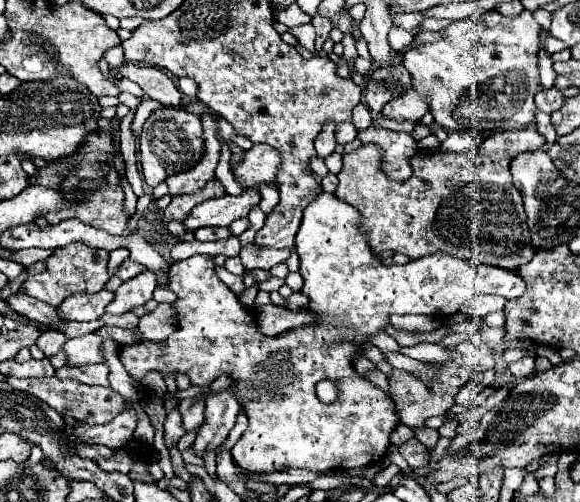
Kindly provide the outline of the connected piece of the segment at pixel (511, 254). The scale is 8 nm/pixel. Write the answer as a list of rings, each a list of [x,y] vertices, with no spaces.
[[[531,126],[491,134],[477,148],[461,154],[421,152],[411,158],[413,176],[405,182],[393,182],[381,174],[381,150],[377,146],[363,144],[357,152],[343,154],[343,170],[337,174],[339,186],[335,196],[361,212],[361,232],[375,254],[393,250],[409,258],[421,258],[433,252],[447,252],[455,258],[475,258],[483,264],[517,270],[533,258],[535,248],[531,246],[521,192],[511,182],[509,166],[515,156],[543,150],[545,144],[545,138]]]

